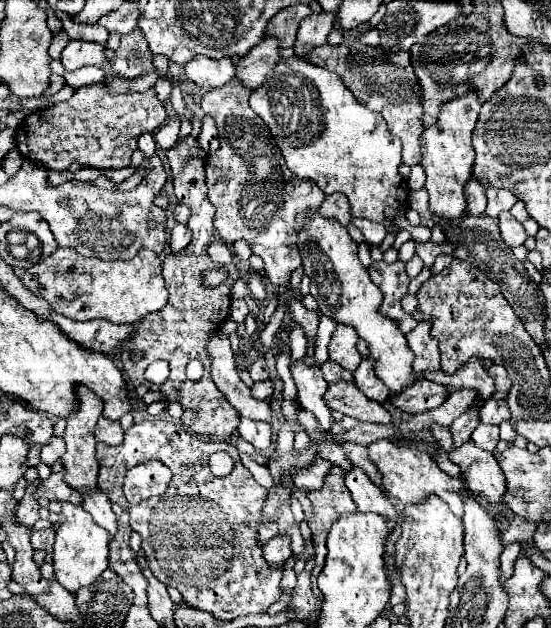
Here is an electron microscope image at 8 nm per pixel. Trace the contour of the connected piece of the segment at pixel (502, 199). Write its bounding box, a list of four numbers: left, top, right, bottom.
[485,188,517,218]

